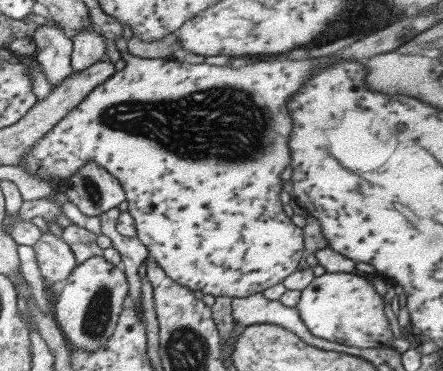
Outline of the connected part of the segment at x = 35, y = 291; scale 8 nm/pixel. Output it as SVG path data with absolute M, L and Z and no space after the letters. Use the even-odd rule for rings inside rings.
M17 245L17 258L19 258L19 268L21 276L31 289L31 296L37 303L39 309L43 312L50 311L50 302L48 302L43 291L42 277L38 271L34 251L31 246Z

